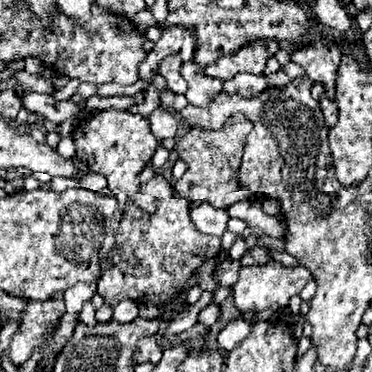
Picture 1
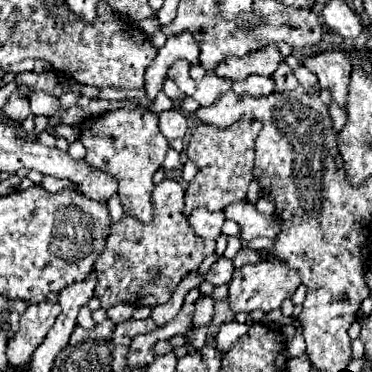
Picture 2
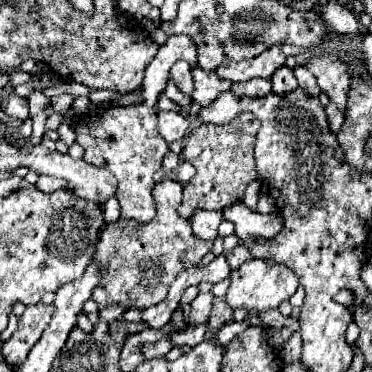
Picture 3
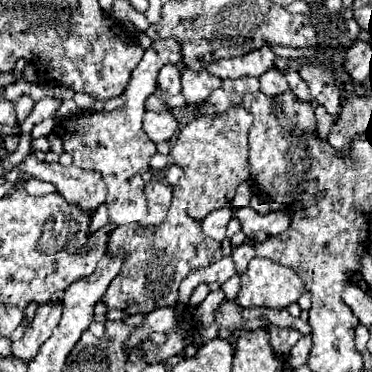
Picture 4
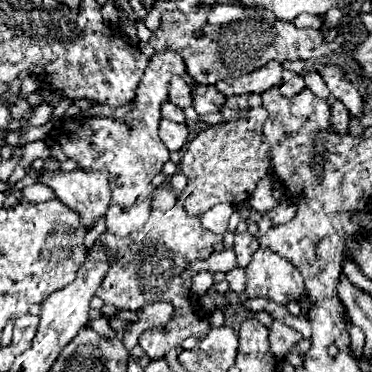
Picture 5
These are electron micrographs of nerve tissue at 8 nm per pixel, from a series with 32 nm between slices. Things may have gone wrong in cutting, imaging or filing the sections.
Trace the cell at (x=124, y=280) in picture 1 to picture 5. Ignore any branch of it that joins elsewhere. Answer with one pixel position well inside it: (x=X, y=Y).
(x=153, y=252)

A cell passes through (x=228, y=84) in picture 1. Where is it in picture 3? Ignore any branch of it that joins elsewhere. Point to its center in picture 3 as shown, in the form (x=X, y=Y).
(x=257, y=87)

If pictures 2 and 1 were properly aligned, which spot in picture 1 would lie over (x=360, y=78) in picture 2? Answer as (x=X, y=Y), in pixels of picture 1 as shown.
(x=350, y=74)

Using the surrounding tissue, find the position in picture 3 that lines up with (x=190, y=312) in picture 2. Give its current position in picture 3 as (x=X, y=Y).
(x=186, y=311)

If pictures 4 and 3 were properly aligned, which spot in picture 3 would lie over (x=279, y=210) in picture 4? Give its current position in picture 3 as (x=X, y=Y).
(x=272, y=213)

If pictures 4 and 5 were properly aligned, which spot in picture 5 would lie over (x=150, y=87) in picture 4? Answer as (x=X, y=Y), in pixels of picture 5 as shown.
(x=161, y=94)

